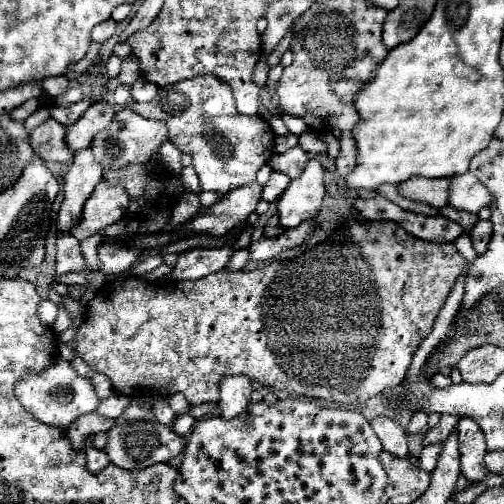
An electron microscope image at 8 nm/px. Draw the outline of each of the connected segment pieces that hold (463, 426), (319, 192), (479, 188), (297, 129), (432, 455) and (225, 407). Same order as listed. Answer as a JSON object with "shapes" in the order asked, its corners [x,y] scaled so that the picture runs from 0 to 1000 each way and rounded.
{"shapes":[[[[915,827],[907,851],[915,871],[915,938],[927,946],[927,954],[954,958],[970,942],[958,915],[966,899],[962,863],[954,863],[954,851],[931,827]]],[[[609,319],[601,343],[577,359],[550,399],[554,446],[562,454],[593,450],[601,438],[629,431],[637,399],[645,391],[641,331],[633,319]]],[[[919,343],[895,355],[891,407],[915,419],[950,423],[954,415],[978,407],[978,387],[938,343]]],[[[562,228],[558,236],[562,236],[562,244],[569,248],[569,256],[573,256],[581,268],[597,268],[597,264],[605,264],[605,260],[609,260],[605,240],[601,240],[601,236],[593,236],[593,232],[581,232],[581,228]]],[[[875,879],[871,883],[851,883],[851,887],[839,887],[835,895],[835,911],[831,911],[831,927],[839,935],[859,935],[863,931],[863,919],[867,919],[867,907],[875,899]]],[[[446,748],[438,756],[438,792],[435,792],[435,815],[442,831],[462,831],[470,823],[478,823],[490,804],[494,804],[494,788],[498,788],[502,764],[494,752],[486,748]]]]}

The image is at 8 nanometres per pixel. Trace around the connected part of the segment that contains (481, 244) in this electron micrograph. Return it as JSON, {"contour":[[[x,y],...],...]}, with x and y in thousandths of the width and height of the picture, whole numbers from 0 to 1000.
{"contour":[[[950,438],[950,442],[938,450],[938,458],[935,458],[935,478],[938,478],[938,490],[942,490],[942,498],[946,498],[950,506],[966,498],[974,462],[978,462],[974,438]]]}

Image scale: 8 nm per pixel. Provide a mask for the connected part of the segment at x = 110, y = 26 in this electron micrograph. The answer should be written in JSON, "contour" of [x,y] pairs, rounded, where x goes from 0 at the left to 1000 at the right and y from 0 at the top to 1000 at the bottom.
{"contour":[[[212,38],[212,42],[196,46],[192,54],[185,54],[185,62],[181,62],[181,77],[192,81],[192,85],[204,85],[204,81],[212,81],[216,73],[224,73],[228,62],[232,62],[232,46],[228,46],[224,38]]]}

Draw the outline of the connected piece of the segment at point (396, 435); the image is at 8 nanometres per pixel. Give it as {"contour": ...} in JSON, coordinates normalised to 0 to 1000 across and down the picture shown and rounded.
{"contour":[[[748,827],[748,831],[740,831],[736,847],[748,859],[748,867],[756,871],[760,895],[768,895],[780,907],[808,907],[812,903],[804,855],[788,835],[780,835],[772,827]]]}

